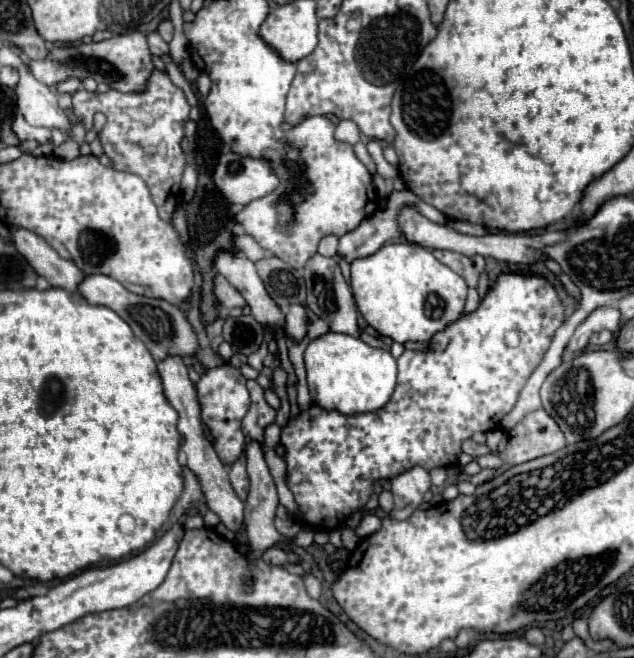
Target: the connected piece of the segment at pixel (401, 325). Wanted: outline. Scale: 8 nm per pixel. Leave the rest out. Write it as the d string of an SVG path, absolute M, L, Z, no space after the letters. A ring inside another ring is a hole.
M413 242L385 244L375 254L351 262L351 290L359 314L393 342L429 342L437 332L461 318L467 284L441 264L431 250Z

